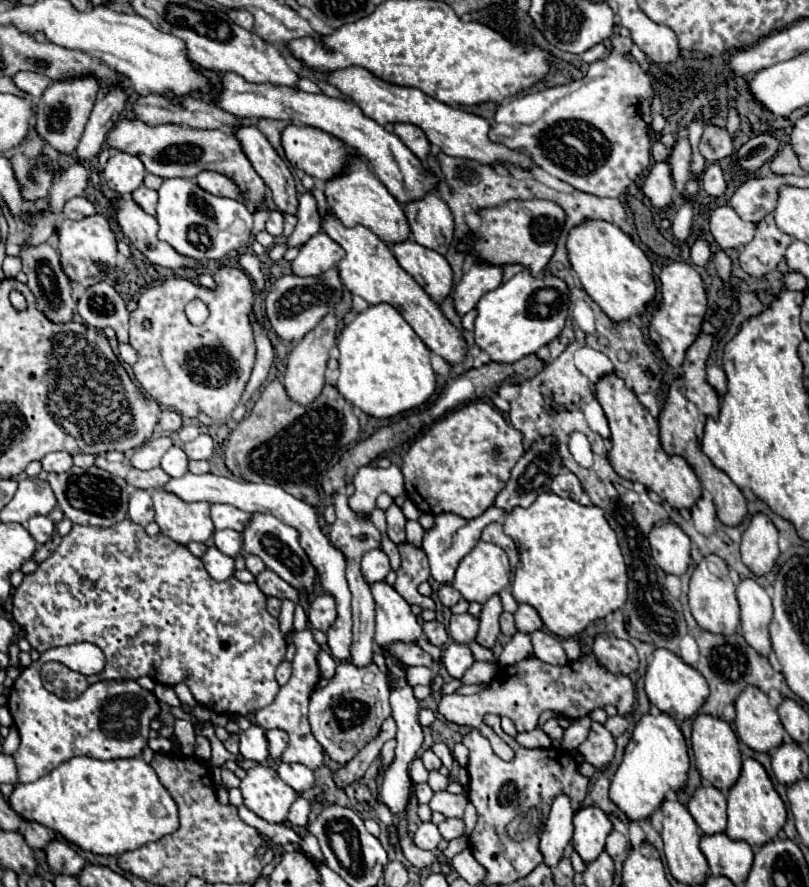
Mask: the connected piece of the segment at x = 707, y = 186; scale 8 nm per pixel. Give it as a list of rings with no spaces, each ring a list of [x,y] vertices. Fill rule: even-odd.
[[[712,163],[704,175],[702,175],[702,189],[708,193],[708,195],[724,195],[726,191],[726,181],[722,177],[722,169],[720,165]]]

